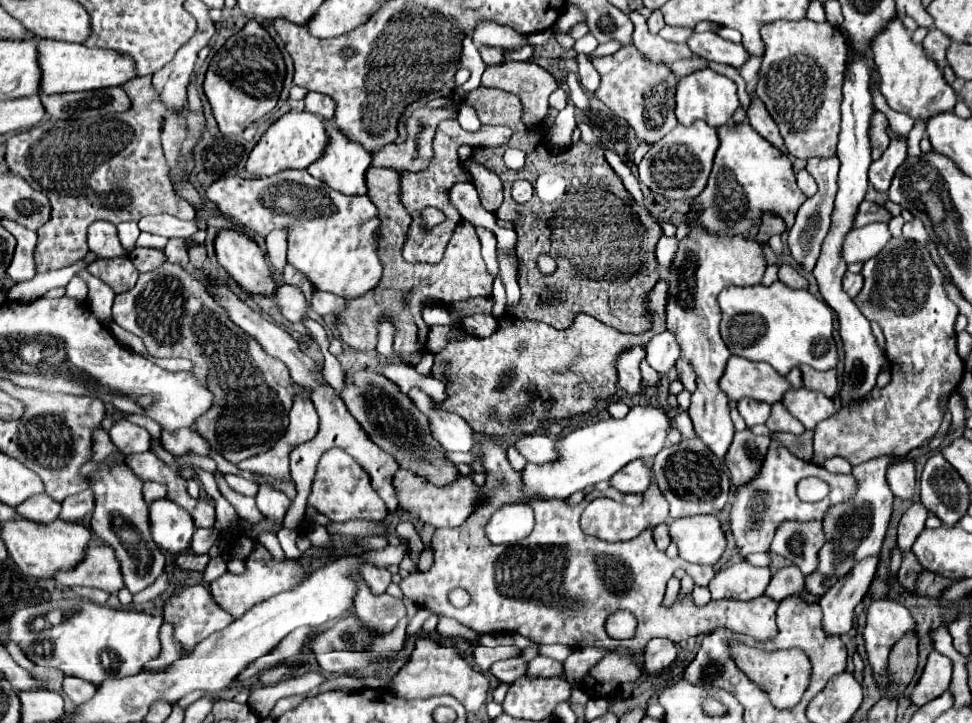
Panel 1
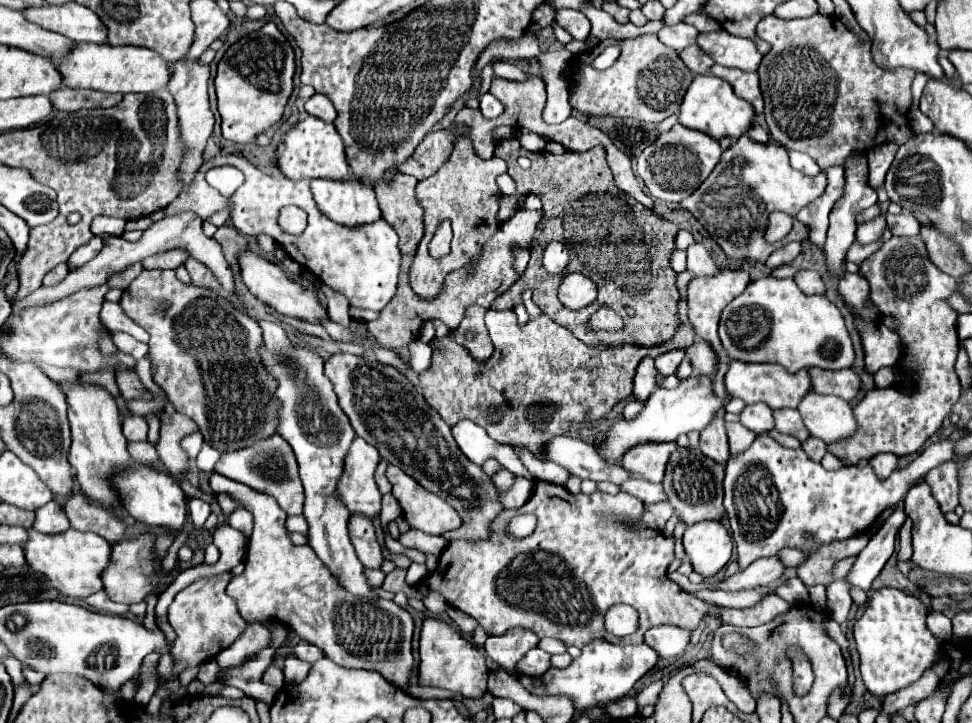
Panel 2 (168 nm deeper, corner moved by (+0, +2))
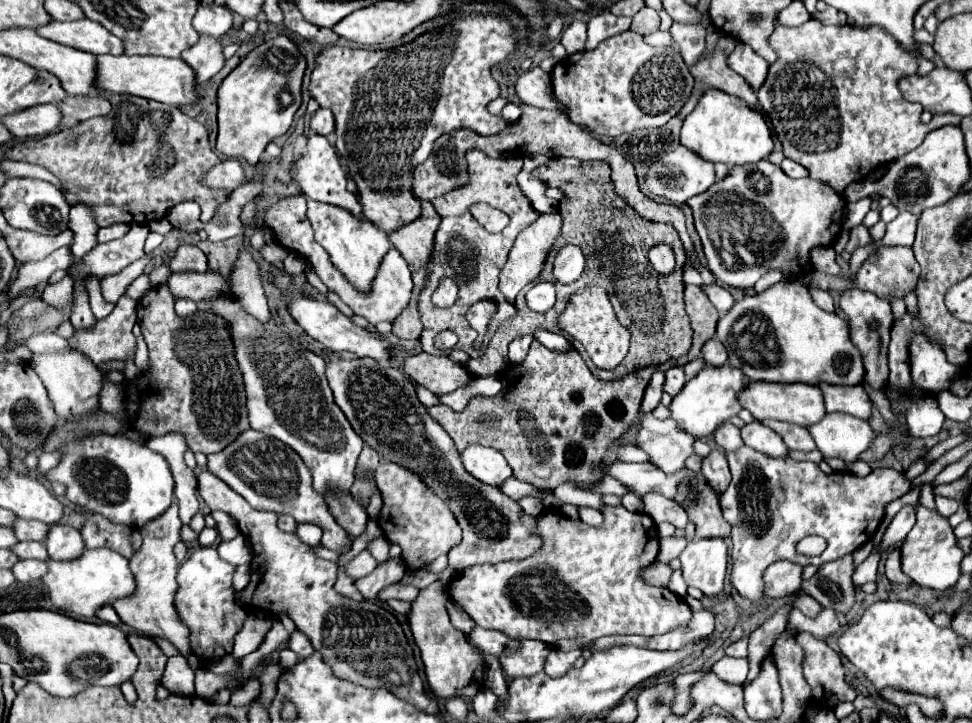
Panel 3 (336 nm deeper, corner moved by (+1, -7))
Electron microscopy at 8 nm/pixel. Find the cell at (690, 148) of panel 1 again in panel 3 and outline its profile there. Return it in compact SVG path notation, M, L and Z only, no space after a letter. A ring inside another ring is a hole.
M678 146L676 150L668 152L666 156L662 156L660 160L652 162L650 166L650 172L648 176L644 178L650 194L660 200L660 202L668 202L668 204L674 204L674 206L680 206L684 204L688 198L708 190L714 182L716 182L716 176L714 176L714 164L700 158L696 152L684 148L684 146Z

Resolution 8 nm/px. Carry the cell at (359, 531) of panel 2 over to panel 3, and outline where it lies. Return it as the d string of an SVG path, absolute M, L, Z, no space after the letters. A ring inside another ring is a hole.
M328 492L328 508L336 522L346 530L348 538L354 540L366 532L368 514L364 508L358 508L358 504L352 500L352 496L336 496Z

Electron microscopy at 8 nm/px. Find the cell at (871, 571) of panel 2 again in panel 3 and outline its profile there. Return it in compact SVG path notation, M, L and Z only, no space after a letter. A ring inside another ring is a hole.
M908 504L894 516L890 526L886 528L882 544L878 548L878 554L884 554L886 550L890 550L890 546L902 542L904 536L912 530L912 524L914 524L914 510L912 510L912 504Z

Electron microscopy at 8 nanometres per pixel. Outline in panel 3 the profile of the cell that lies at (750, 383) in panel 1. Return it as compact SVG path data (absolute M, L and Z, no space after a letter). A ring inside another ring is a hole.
M748 382L746 388L738 394L740 406L746 408L756 420L784 420L798 426L808 426L820 420L826 410L822 402L822 392L812 384L772 384L772 382Z

